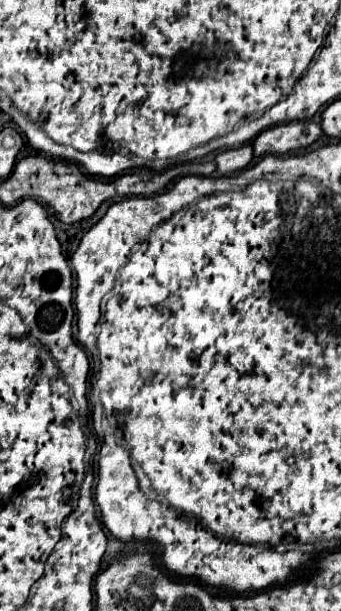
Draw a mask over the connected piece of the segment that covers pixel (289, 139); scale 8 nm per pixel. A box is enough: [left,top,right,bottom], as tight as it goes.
[253,121,323,157]

